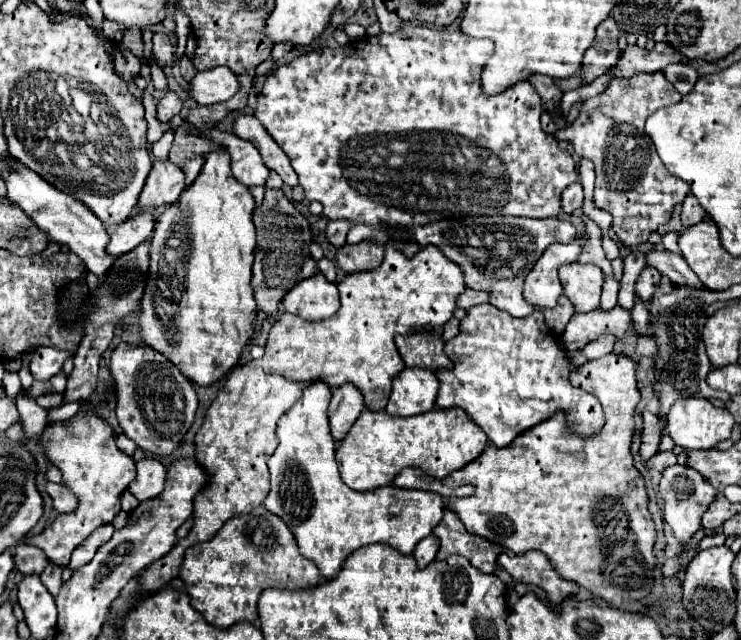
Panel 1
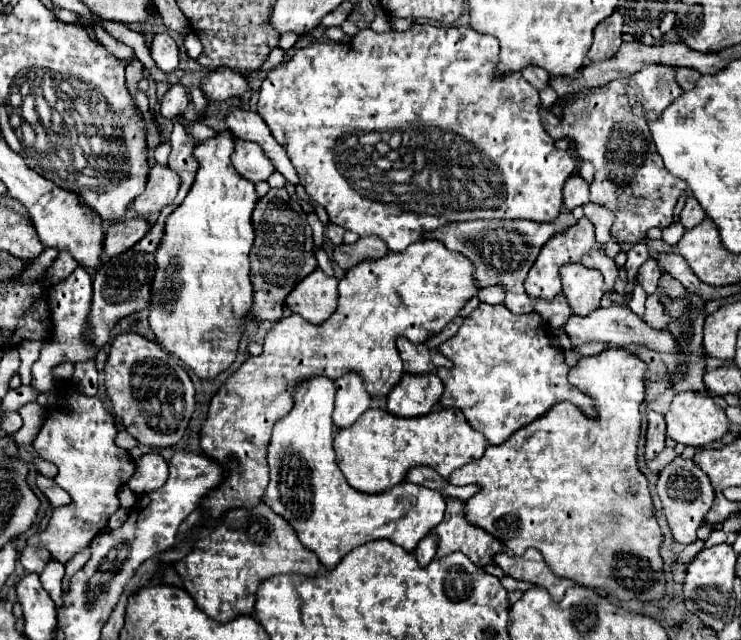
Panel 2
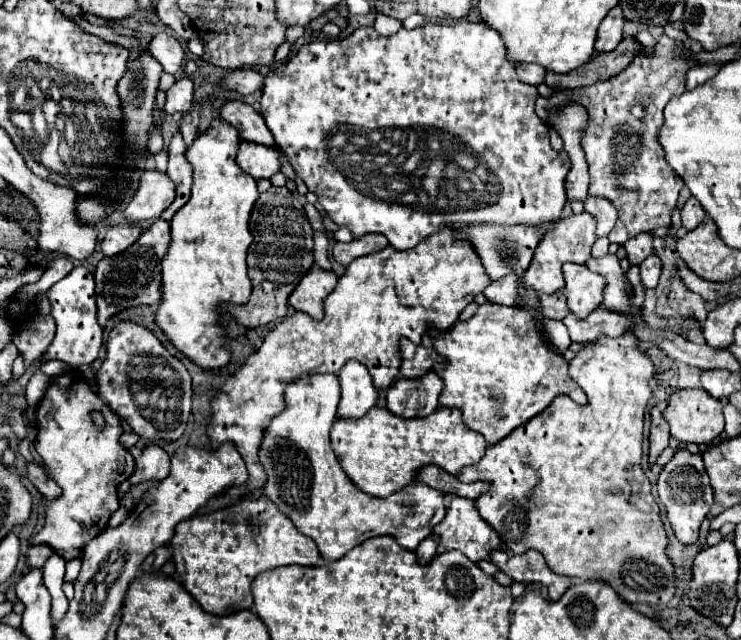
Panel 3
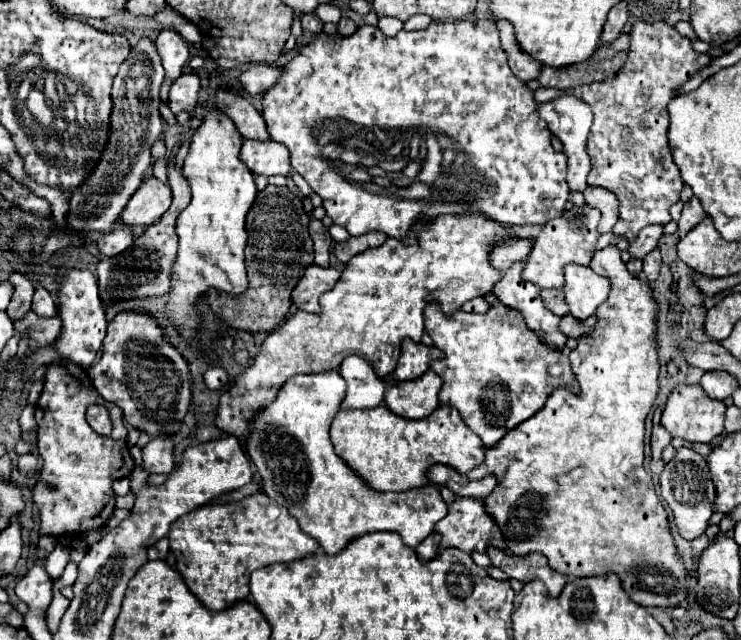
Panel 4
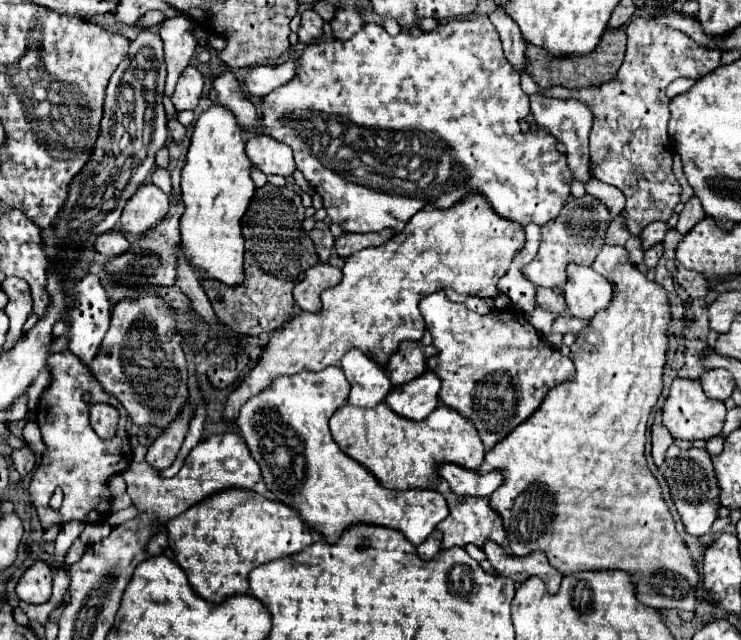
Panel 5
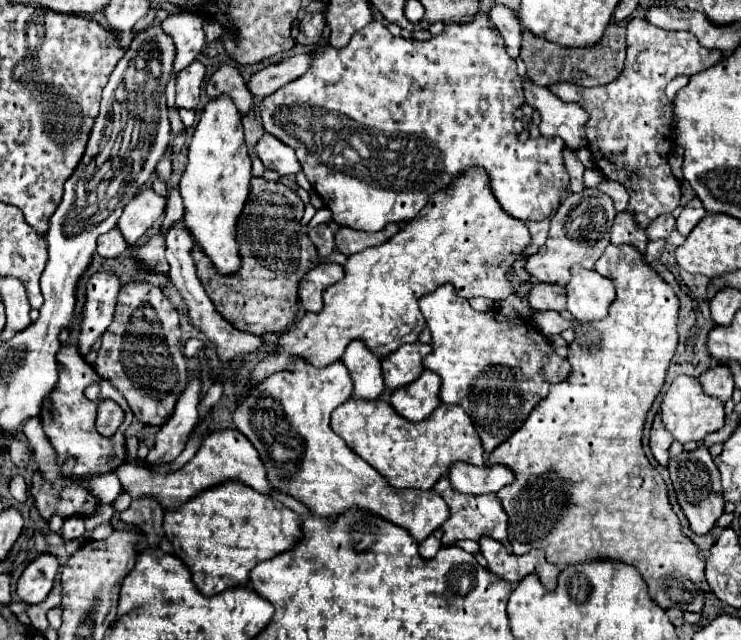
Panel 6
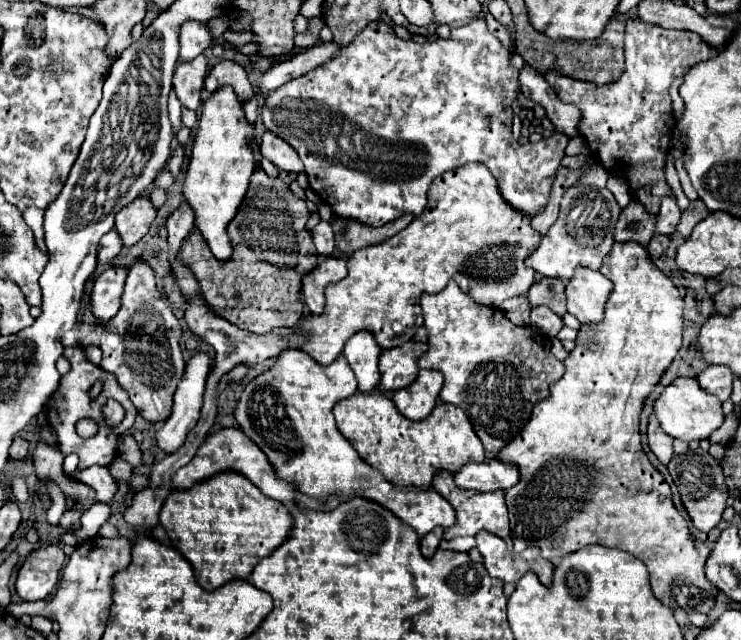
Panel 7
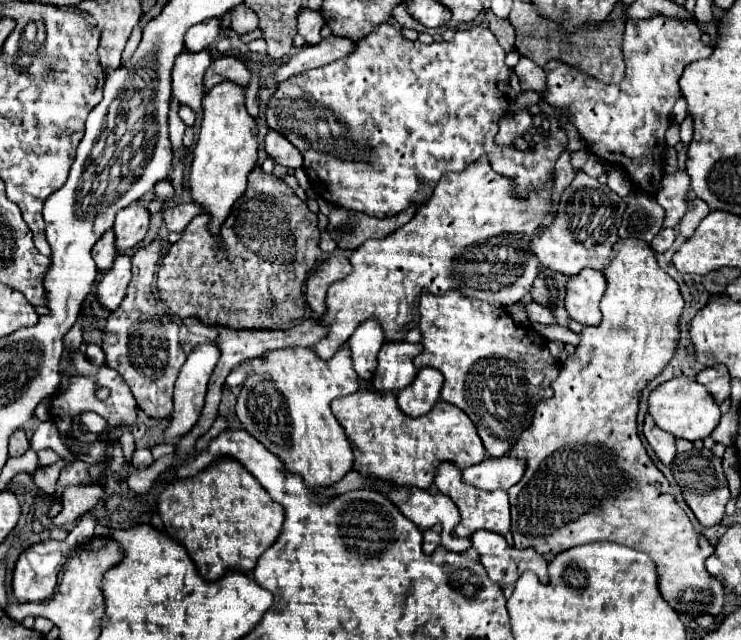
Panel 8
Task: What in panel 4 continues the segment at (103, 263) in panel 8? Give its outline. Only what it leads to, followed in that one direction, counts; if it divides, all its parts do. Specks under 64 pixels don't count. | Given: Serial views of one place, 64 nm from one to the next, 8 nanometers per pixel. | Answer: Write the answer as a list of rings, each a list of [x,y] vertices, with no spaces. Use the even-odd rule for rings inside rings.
[[[114,228],[112,232],[104,234],[100,240],[98,240],[98,250],[100,254],[104,256],[116,256],[120,252],[124,252],[134,240],[134,230],[132,228]]]

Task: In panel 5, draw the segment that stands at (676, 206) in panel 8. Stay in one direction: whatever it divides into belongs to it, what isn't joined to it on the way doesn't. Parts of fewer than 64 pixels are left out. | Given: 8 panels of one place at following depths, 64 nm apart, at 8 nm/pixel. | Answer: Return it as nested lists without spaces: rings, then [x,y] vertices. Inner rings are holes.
[[[652,222],[652,224],[648,224],[648,228],[644,228],[644,230],[642,230],[642,234],[640,234],[642,248],[644,248],[644,250],[648,250],[648,248],[652,248],[654,244],[662,242],[662,238],[664,238],[664,234],[666,234],[666,232],[668,232],[666,222]]]

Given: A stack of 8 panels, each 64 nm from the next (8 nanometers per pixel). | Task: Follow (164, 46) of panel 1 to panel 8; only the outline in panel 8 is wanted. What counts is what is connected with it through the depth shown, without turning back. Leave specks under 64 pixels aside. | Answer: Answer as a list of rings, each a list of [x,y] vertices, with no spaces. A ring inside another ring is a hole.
[[[204,20],[200,24],[194,24],[186,34],[184,34],[184,50],[186,52],[200,52],[210,48],[216,40],[220,38],[220,20]],[[172,98],[170,100],[170,140],[172,140],[174,148],[182,148],[182,134],[186,128],[186,124],[178,116],[178,108],[180,108],[178,100]]]

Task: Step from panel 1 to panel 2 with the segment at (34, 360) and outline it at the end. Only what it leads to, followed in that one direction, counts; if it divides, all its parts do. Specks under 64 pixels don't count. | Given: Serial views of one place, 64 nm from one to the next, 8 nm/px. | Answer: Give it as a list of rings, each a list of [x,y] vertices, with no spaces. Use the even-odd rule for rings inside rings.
[[[78,266],[66,280],[54,284],[50,288],[50,310],[52,310],[52,324],[54,324],[54,338],[46,342],[40,350],[40,358],[32,366],[32,386],[40,392],[48,392],[54,388],[54,368],[62,362],[80,362],[90,360],[96,356],[96,350],[92,350],[92,344],[84,342],[84,328],[88,318],[88,308],[92,300],[92,278],[90,274]]]

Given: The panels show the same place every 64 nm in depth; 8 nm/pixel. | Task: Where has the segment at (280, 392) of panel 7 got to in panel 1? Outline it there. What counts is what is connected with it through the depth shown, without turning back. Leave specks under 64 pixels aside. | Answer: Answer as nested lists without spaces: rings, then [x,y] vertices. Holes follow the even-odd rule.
[[[320,382],[310,384],[304,390],[302,398],[280,418],[278,428],[276,428],[276,436],[280,444],[268,460],[272,490],[268,498],[264,500],[264,506],[288,524],[288,528],[292,530],[300,546],[300,554],[312,560],[326,580],[332,580],[340,572],[344,560],[354,550],[368,546],[368,544],[388,544],[402,554],[412,554],[414,546],[422,538],[432,534],[434,526],[442,520],[442,514],[444,514],[442,496],[434,492],[402,490],[402,488],[392,488],[392,486],[368,490],[368,492],[356,492],[356,490],[350,490],[342,482],[336,460],[334,460],[336,446],[332,442],[332,434],[330,434],[328,418],[326,418],[330,398],[332,398],[332,390],[326,384],[320,384]]]

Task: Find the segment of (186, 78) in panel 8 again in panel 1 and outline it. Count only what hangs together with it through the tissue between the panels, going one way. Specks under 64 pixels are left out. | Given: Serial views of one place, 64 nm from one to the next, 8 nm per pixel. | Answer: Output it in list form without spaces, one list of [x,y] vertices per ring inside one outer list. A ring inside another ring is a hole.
[[[170,90],[156,106],[156,118],[160,122],[170,122],[178,112],[182,110],[182,100],[178,98],[178,94],[174,90]]]

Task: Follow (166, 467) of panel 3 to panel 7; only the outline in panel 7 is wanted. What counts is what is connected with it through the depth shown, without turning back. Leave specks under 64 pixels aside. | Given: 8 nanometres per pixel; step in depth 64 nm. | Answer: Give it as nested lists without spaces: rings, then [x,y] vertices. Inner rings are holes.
[[[196,352],[186,366],[186,376],[180,380],[178,390],[174,394],[174,408],[166,424],[156,432],[156,446],[174,454],[186,440],[188,432],[196,426],[202,408],[202,396],[206,386],[206,376],[210,368],[208,354]]]

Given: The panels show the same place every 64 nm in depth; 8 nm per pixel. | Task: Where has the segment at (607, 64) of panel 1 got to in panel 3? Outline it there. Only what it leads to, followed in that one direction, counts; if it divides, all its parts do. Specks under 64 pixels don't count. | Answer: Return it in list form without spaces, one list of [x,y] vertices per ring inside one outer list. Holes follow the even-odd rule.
[[[616,6],[612,8],[612,12],[602,20],[598,34],[596,34],[596,44],[594,50],[598,54],[602,52],[612,52],[616,50],[616,46],[622,40],[622,26],[624,26],[624,16],[622,16],[622,8]]]

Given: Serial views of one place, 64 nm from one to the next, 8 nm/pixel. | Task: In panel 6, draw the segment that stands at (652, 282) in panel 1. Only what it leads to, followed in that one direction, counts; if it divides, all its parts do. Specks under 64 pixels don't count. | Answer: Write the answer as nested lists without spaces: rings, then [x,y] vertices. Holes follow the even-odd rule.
[[[658,240],[658,242],[648,242],[648,248],[646,248],[646,254],[644,254],[644,260],[648,264],[654,264],[658,258],[660,258],[660,252],[664,248],[664,242]]]

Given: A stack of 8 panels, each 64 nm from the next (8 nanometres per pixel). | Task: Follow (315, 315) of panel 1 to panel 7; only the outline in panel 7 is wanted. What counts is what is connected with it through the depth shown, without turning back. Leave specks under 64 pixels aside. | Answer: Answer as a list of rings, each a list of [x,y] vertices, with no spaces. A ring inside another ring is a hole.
[[[326,258],[312,272],[302,278],[302,296],[304,304],[312,314],[320,314],[324,310],[324,288],[330,282],[338,282],[346,276],[346,262],[340,258]]]

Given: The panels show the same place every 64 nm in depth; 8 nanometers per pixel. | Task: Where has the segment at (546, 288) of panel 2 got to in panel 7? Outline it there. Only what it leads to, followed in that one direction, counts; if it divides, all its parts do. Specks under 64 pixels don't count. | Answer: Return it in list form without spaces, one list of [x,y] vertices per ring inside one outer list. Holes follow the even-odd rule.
[[[574,184],[572,188],[566,190],[560,202],[558,220],[552,224],[548,234],[542,238],[540,246],[530,254],[530,258],[526,260],[526,266],[546,278],[560,278],[560,280],[570,280],[570,276],[574,274],[578,266],[598,270],[602,264],[602,258],[610,252],[614,244],[612,228],[616,226],[620,212],[622,210],[616,204],[610,190]]]

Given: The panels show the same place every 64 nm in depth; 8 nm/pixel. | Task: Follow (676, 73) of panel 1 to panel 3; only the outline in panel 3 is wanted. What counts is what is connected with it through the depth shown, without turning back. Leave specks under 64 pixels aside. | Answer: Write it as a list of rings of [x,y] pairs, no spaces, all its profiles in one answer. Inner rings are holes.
[[[698,66],[690,68],[690,70],[686,72],[686,90],[694,90],[698,84],[706,82],[706,80],[712,78],[716,72],[718,72],[718,68],[698,68]]]

